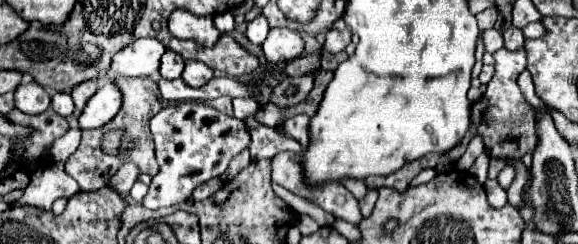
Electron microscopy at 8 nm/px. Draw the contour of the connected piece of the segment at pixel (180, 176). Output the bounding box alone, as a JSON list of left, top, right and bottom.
[142,102,252,210]

